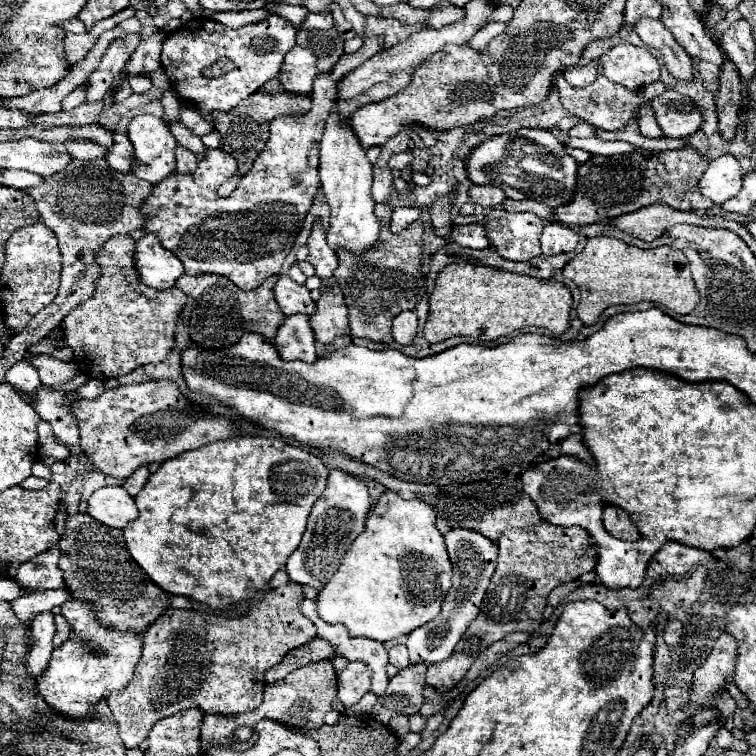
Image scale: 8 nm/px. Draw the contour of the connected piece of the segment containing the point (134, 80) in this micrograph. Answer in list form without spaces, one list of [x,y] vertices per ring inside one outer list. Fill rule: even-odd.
[[[136,75],[128,77],[128,81],[134,92],[144,93],[152,86],[152,82],[145,75]]]

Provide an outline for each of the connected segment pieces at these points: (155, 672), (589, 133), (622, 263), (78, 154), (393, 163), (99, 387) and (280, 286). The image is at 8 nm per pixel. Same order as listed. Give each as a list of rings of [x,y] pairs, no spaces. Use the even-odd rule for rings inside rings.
[[[288,582],[270,590],[244,616],[236,618],[168,608],[144,632],[144,648],[132,680],[122,692],[106,696],[124,746],[136,748],[148,738],[158,720],[188,708],[222,716],[246,714],[258,708],[266,686],[264,670],[316,636],[316,626],[300,612],[302,600],[302,588]]]
[[[580,122],[571,128],[568,132],[571,137],[594,137],[596,134],[594,132],[594,127],[586,122],[580,124]]]
[[[596,236],[586,242],[584,250],[576,254],[562,272],[582,290],[582,300],[576,308],[576,314],[586,326],[594,326],[600,314],[608,306],[616,304],[636,304],[648,300],[658,302],[674,310],[676,314],[690,314],[700,302],[700,294],[694,286],[688,260],[680,250],[672,246],[642,250],[618,238]]]
[[[70,140],[64,144],[68,154],[72,158],[78,158],[78,160],[96,160],[96,158],[104,158],[104,152],[106,148],[92,142],[92,140]]]
[[[406,150],[406,152],[400,152],[400,154],[394,154],[392,158],[390,158],[390,168],[394,170],[394,168],[398,168],[398,170],[402,170],[402,168],[406,168],[410,162],[412,162],[412,152],[410,150]]]
[[[88,380],[88,382],[80,388],[80,392],[78,392],[76,396],[80,396],[80,398],[96,398],[96,396],[100,396],[104,390],[106,390],[106,386],[104,386],[102,380]]]
[[[280,276],[274,288],[274,294],[280,310],[286,316],[294,316],[294,314],[312,316],[316,312],[316,304],[310,298],[310,292],[306,290],[306,286],[296,284],[290,276]]]

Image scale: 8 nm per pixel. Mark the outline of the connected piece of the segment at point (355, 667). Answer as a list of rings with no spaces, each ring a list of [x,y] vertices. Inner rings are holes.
[[[350,662],[338,676],[338,698],[346,708],[352,708],[370,690],[372,670],[364,662]]]

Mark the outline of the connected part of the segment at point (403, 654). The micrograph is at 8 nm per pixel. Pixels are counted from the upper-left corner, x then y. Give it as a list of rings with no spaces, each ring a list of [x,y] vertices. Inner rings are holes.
[[[396,644],[396,646],[392,646],[392,650],[388,652],[388,656],[390,656],[390,664],[394,664],[398,670],[410,666],[408,650],[404,648],[404,644]]]

